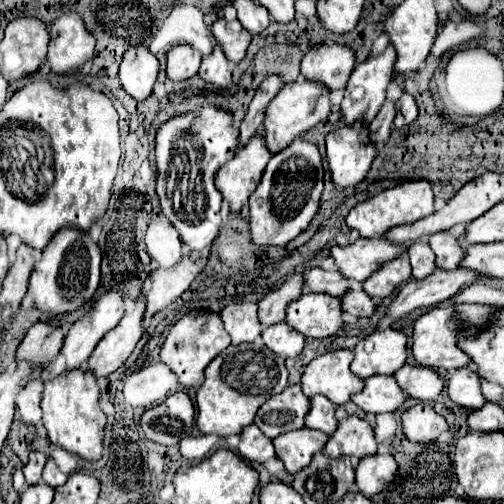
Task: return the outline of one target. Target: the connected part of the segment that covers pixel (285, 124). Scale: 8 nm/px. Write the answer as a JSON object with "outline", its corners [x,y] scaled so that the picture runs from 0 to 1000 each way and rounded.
{"outline":[[[607,157],[563,169],[552,181],[552,188],[536,200],[528,216],[528,232],[524,232],[520,268],[528,276],[532,300],[544,308],[556,296],[567,296],[591,268],[607,264],[627,244],[643,240],[651,228],[655,228],[655,181],[651,177],[643,177],[639,169],[623,161],[607,161]]]}

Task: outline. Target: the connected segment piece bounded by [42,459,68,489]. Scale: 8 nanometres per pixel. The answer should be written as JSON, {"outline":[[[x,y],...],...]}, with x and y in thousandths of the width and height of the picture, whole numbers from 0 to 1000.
{"outline":[[[95,911],[95,919],[91,919],[91,931],[87,931],[87,942],[83,942],[83,950],[87,950],[87,958],[91,962],[99,962],[103,970],[111,970],[111,966],[119,966],[119,962],[127,962],[131,958],[131,942],[115,931],[115,923],[103,915],[103,911]]]}

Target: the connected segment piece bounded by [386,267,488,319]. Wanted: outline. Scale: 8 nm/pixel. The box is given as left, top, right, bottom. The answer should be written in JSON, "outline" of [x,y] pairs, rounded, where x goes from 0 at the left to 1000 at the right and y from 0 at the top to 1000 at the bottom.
{"outline":[[[909,530],[897,538],[881,538],[881,534],[865,538],[841,558],[817,554],[794,569],[794,581],[778,597],[766,629],[794,633],[829,609],[853,609],[853,605],[881,601],[897,593],[909,577],[917,577],[925,565],[940,562],[944,554],[968,554],[968,550],[937,534]]]}

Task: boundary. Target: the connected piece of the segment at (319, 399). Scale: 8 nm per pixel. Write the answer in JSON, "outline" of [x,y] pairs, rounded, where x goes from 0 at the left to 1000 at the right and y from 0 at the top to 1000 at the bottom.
{"outline":[[[623,784],[615,796],[619,796],[619,812],[615,812],[611,827],[607,827],[611,831],[607,835],[607,847],[643,855],[651,863],[659,855],[667,855],[667,843],[671,843],[671,835],[663,827],[667,804],[659,796],[651,796],[643,784]]]}

